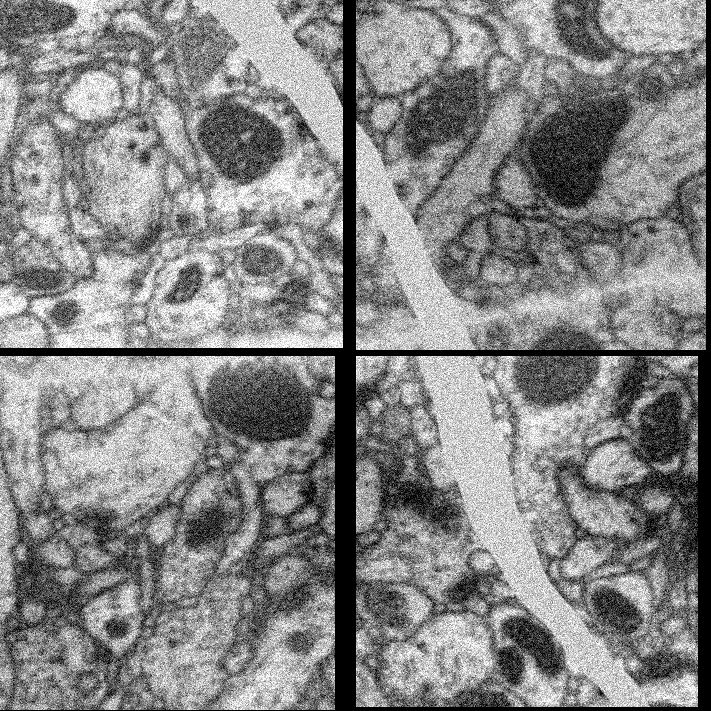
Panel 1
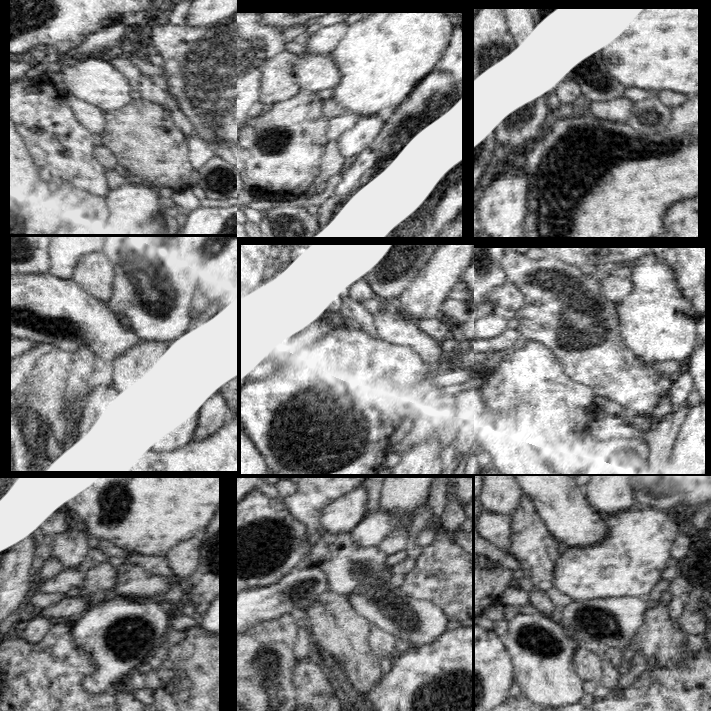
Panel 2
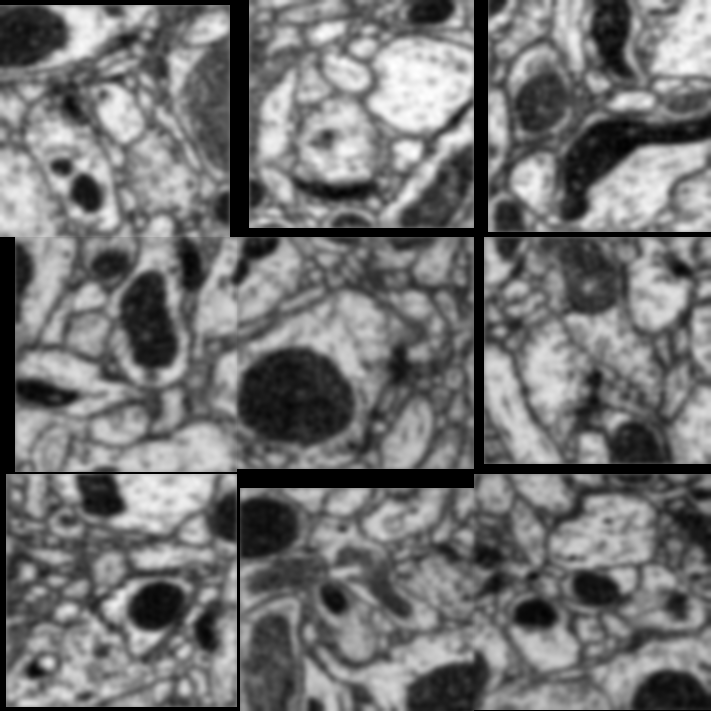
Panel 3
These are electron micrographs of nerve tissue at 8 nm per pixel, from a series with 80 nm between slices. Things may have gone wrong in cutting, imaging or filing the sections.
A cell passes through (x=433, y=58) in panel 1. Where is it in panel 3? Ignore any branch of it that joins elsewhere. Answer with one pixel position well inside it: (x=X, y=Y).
(x=426, y=79)

